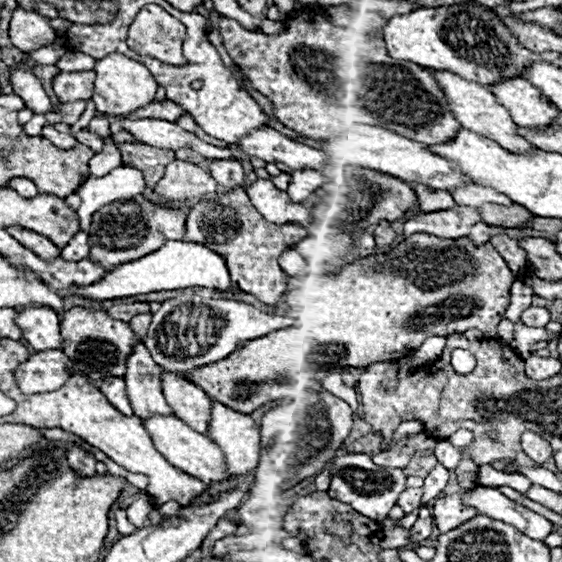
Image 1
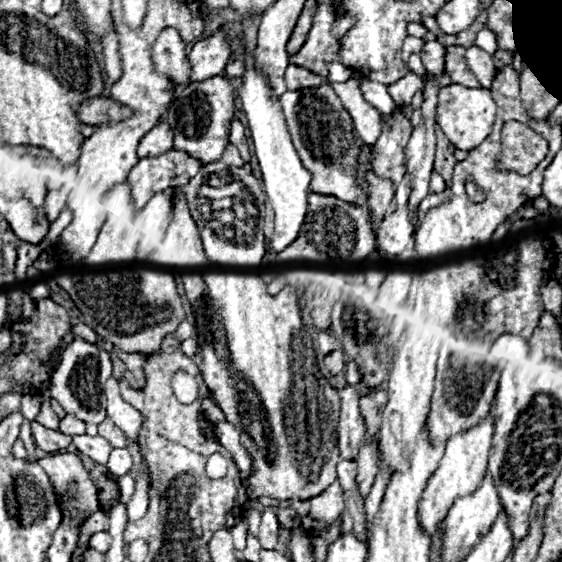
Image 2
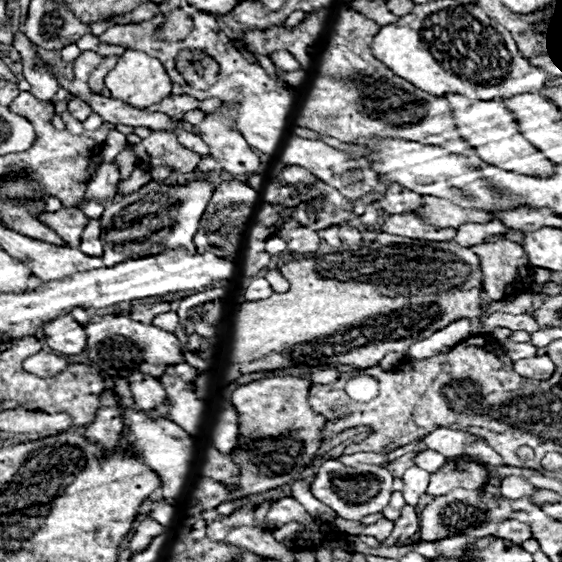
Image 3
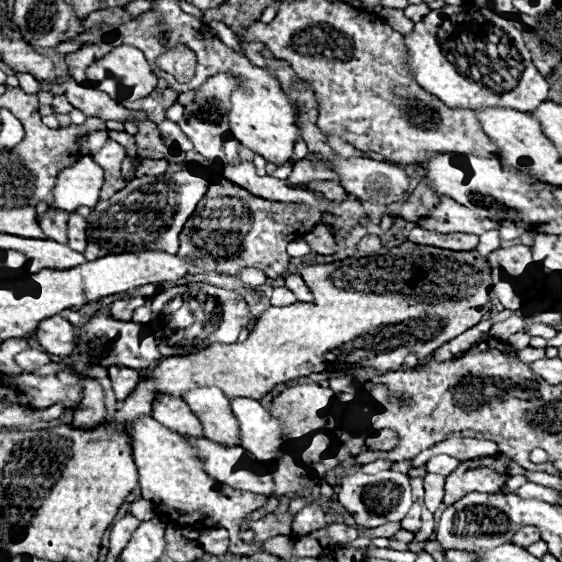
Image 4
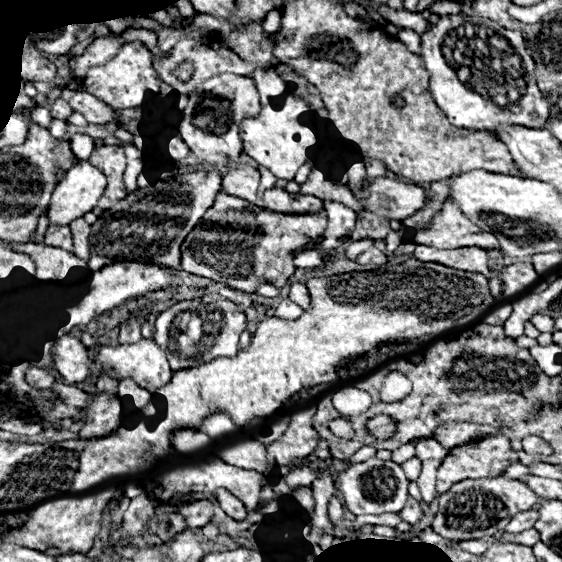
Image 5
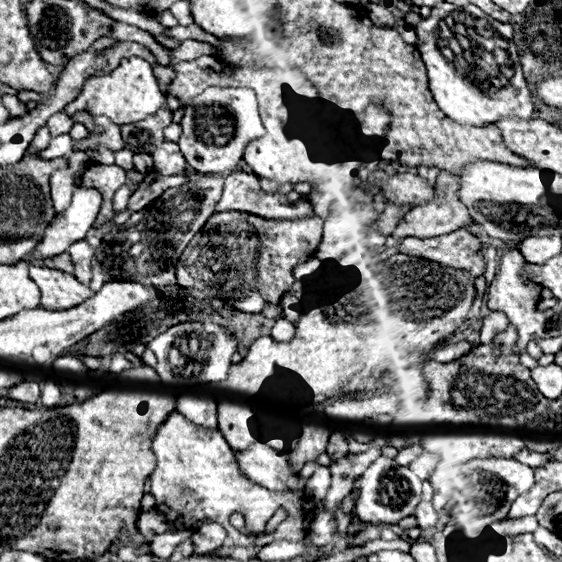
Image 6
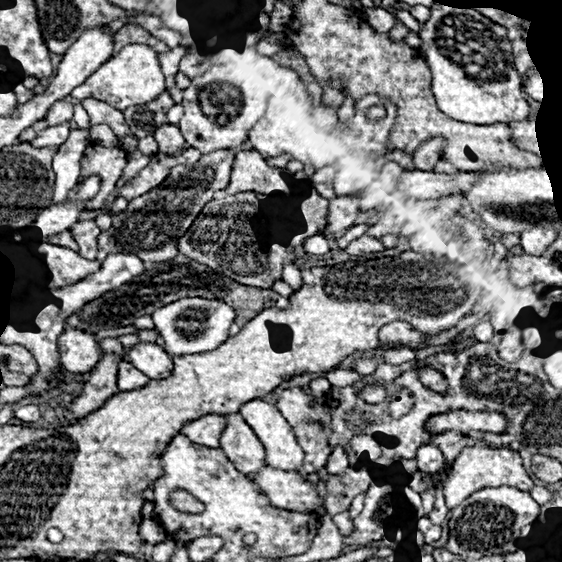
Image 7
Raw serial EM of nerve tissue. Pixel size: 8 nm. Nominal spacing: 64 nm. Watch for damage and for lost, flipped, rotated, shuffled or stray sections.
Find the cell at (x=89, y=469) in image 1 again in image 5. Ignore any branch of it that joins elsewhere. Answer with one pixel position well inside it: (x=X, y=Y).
(x=102, y=418)

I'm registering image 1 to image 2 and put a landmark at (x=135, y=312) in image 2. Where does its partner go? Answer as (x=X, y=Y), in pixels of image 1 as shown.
(x=309, y=426)

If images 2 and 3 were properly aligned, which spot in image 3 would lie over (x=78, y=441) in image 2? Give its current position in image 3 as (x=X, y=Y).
(x=407, y=499)

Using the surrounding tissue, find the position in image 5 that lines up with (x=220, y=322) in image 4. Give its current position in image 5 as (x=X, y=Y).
(x=225, y=333)

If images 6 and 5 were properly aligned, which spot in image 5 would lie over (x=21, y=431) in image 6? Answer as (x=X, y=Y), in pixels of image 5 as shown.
(x=23, y=457)

